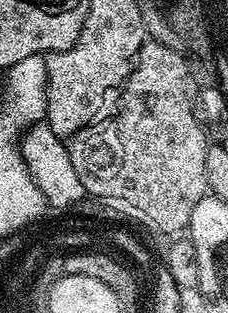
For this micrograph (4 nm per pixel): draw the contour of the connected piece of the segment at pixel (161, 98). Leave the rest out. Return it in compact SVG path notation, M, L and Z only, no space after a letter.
M147 43L139 51L128 78L117 94L115 111L80 128L67 139L75 172L90 198L111 199L123 203L129 216L138 225L146 225L157 233L177 233L188 230L191 211L209 193L207 183L207 151L201 128L193 121L189 110L185 68L178 57L165 53L157 44Z

